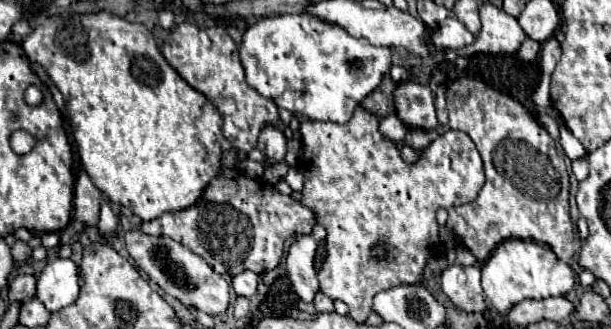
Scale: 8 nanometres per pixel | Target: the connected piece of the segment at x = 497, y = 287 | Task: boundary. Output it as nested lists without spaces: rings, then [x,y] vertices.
[[[507,239],[499,243],[491,257],[481,265],[481,283],[489,303],[499,313],[507,313],[523,299],[547,299],[565,295],[575,285],[575,273],[567,263],[559,261],[549,247],[537,245],[535,241]]]

